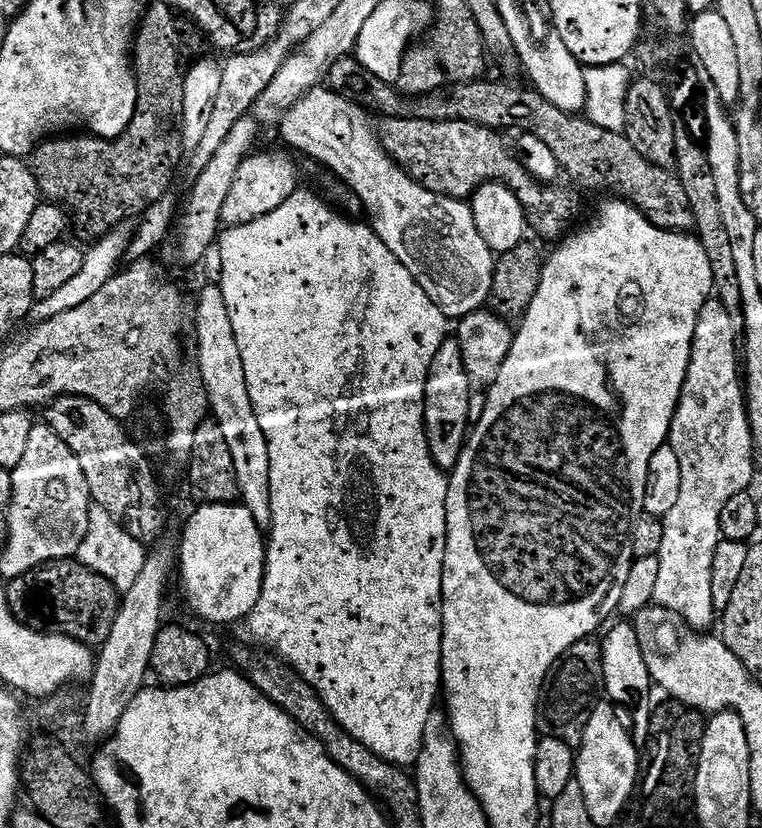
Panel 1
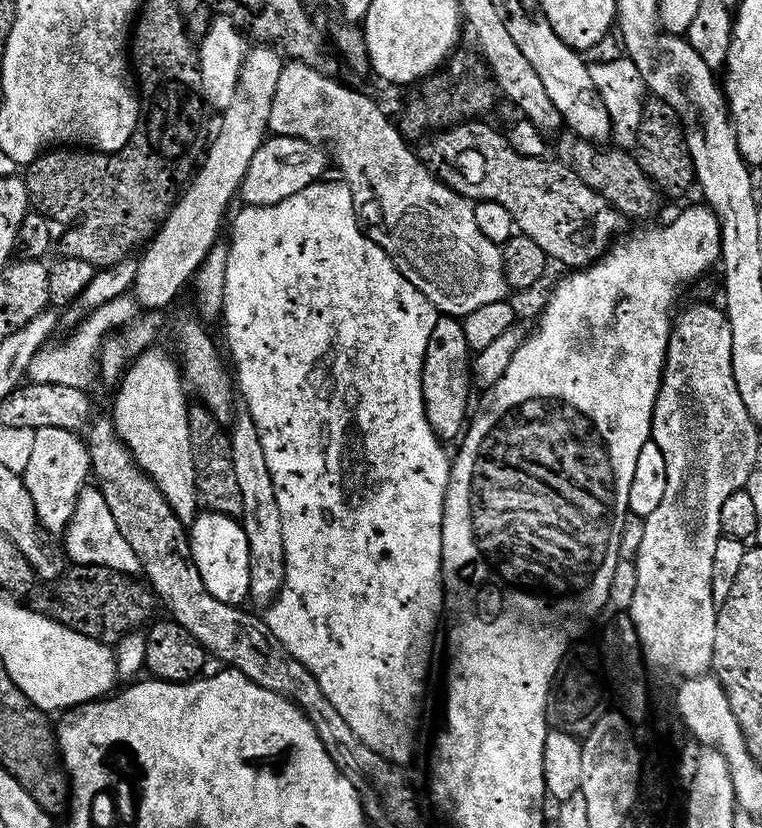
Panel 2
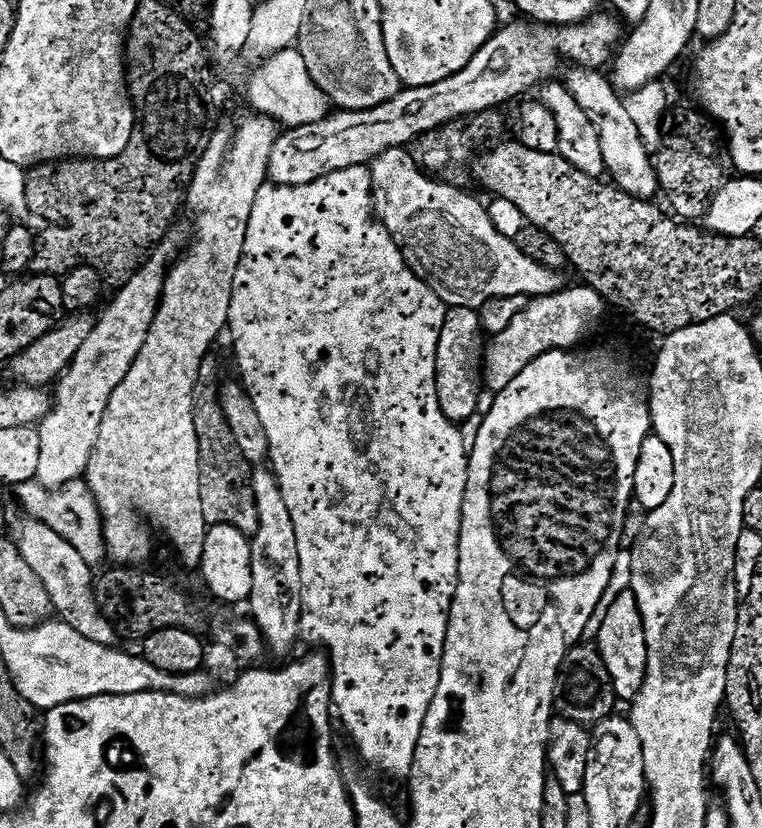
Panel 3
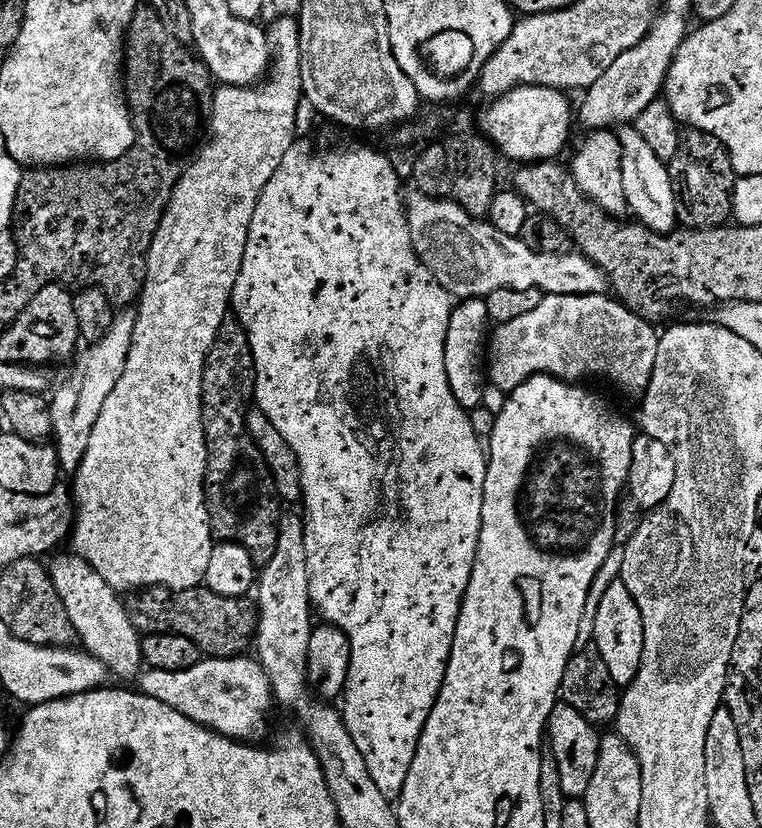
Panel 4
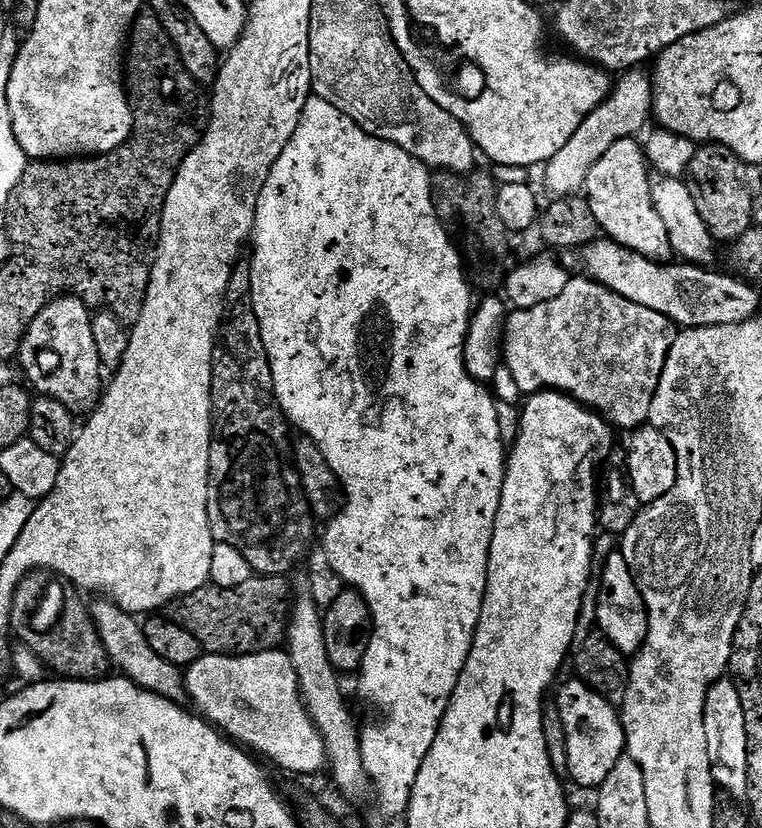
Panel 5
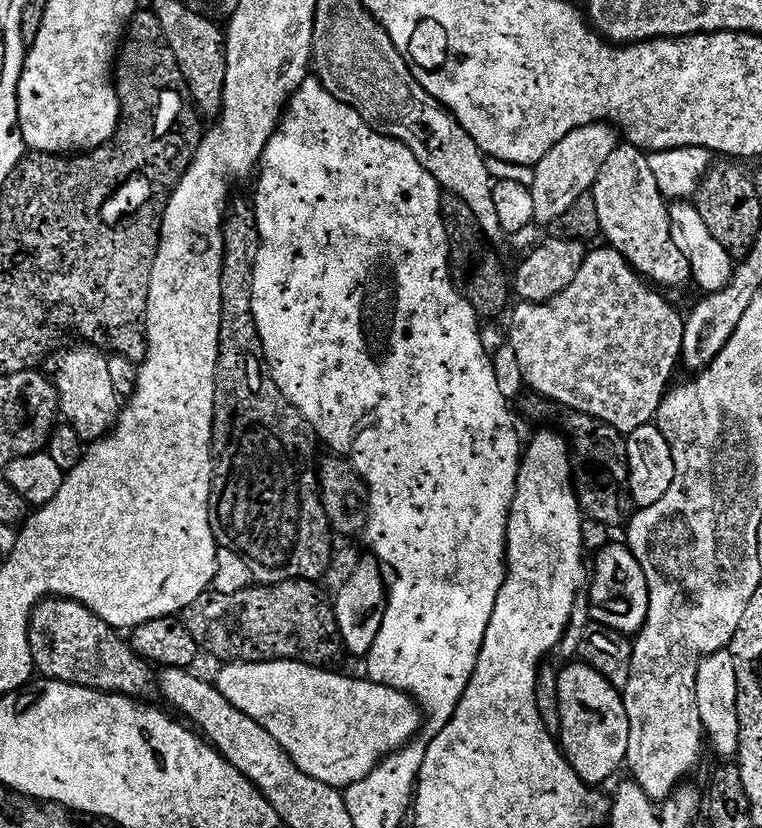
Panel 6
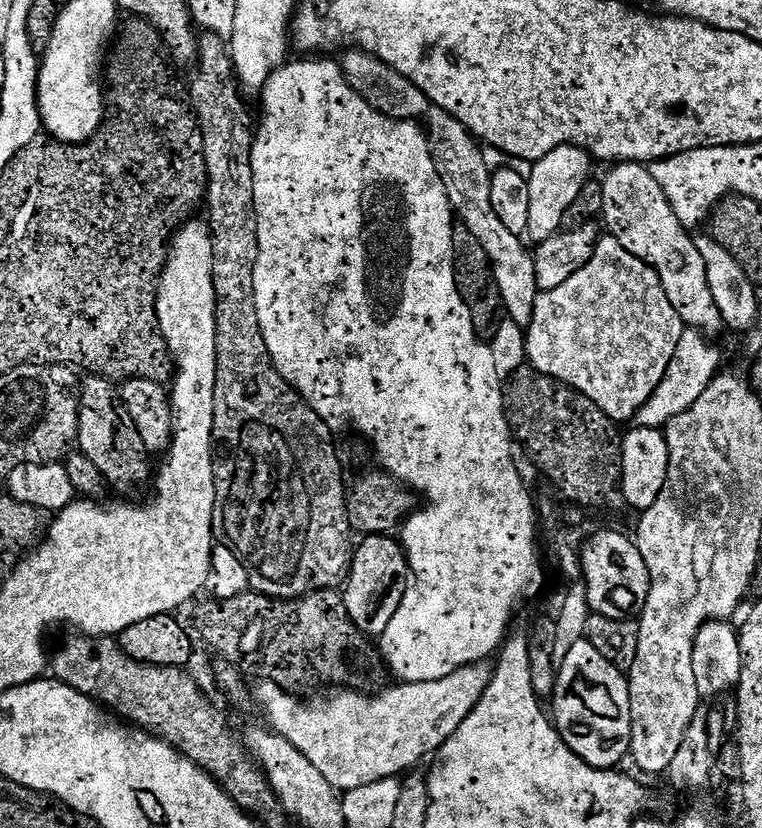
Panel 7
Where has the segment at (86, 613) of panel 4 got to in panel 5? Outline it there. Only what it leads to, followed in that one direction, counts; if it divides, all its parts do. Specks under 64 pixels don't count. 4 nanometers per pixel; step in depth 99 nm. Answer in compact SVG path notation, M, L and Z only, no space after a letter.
M100 598L91 605L92 622L106 648L106 654L113 665L121 668L127 679L133 680L140 688L164 696L167 700L177 702L185 699L184 678L181 669L176 668L166 658L158 658L154 650L150 650L150 642L146 642L141 621L131 612L124 612L107 598Z

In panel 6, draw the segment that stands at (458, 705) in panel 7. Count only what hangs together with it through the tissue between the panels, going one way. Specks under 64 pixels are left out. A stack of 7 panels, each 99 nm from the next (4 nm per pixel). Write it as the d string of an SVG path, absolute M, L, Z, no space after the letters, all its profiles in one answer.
M267 660L257 664L228 662L214 677L216 689L234 706L252 718L286 750L298 770L326 782L337 790L349 788L354 782L369 776L376 765L392 752L412 743L422 728L422 713L415 700L405 692L390 686L374 684L367 678L355 680L352 676L339 676L327 667L304 664L300 660Z

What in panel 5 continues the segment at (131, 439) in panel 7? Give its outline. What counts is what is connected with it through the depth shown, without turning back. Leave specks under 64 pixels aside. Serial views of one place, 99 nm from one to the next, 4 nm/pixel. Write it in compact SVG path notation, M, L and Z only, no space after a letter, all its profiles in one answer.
M67 294L49 300L30 322L20 343L18 361L41 396L49 396L74 414L91 414L102 395L102 369L91 330L93 315L83 300Z

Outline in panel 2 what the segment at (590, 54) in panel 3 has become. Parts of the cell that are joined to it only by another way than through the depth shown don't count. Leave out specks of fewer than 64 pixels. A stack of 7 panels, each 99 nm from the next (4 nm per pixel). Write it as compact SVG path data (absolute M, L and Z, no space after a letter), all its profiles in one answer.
M273 135L265 140L263 146L254 154L254 162L250 162L250 170L240 188L239 195L244 196L243 203L253 208L274 206L278 202L286 202L286 198L294 198L294 194L302 194L311 184L319 184L325 179L324 171L330 164L328 156L319 144L311 144L309 140L299 140L289 136Z

